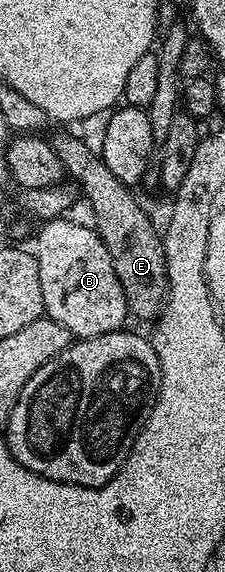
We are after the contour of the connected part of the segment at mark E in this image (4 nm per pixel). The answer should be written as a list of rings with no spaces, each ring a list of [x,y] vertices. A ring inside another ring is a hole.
[[[59,134],[56,138],[52,137],[50,143],[53,152],[57,152],[57,160],[61,160],[66,177],[78,187],[85,202],[91,205],[91,214],[95,217],[93,229],[113,259],[117,280],[125,292],[128,315],[148,323],[158,319],[167,301],[167,257],[160,231],[155,231],[150,216],[131,195],[134,193],[123,186],[121,180],[109,172],[109,168],[105,168],[102,157],[96,151],[94,154],[77,135]]]

